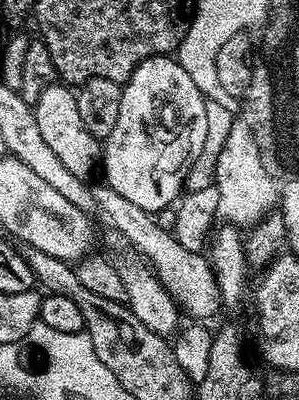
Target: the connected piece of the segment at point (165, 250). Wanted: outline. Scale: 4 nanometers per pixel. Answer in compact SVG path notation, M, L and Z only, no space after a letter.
M100 183L92 189L93 197L96 200L95 208L108 219L113 225L115 232L120 235L125 242L132 244L137 254L148 265L157 279L164 285L166 291L172 296L176 305L192 319L208 319L219 309L222 309L222 298L220 287L216 282L216 272L212 270L211 260L203 252L187 250L176 242L175 236L168 233L156 222L157 218L146 212L142 207L137 207L130 203L130 199L125 199L123 195L118 195L107 183Z

